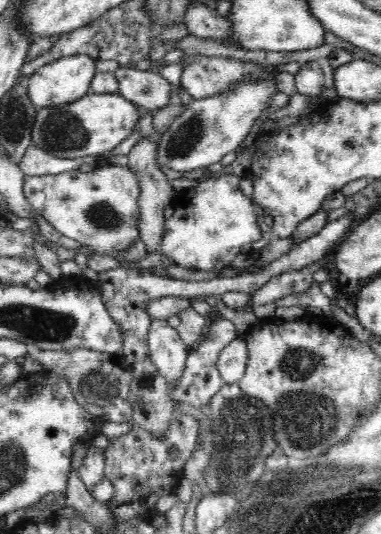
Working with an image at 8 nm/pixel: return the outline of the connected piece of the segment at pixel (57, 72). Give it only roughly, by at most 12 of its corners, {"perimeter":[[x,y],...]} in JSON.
{"perimeter":[[59,58],[26,81],[37,108],[75,102],[90,92],[95,60]]}

